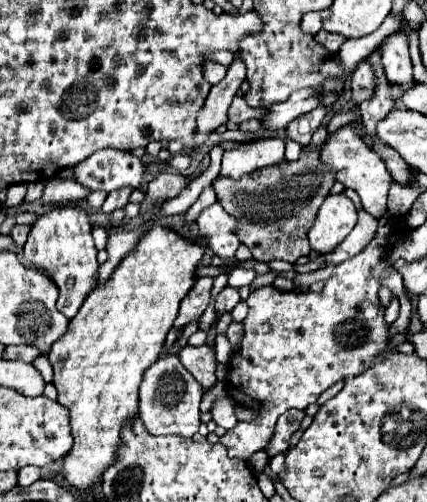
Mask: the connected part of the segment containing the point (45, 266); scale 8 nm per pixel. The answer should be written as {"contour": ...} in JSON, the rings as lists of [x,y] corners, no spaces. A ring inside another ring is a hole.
{"contour":[[[60,207],[54,211],[44,213],[42,217],[38,217],[38,221],[32,225],[28,241],[24,245],[24,259],[46,271],[50,275],[50,279],[54,279],[54,283],[60,289],[60,297],[58,297],[58,311],[64,313],[68,319],[72,319],[78,311],[78,307],[82,305],[82,301],[86,299],[86,295],[96,287],[96,279],[98,279],[98,261],[96,261],[96,247],[94,247],[94,239],[90,235],[92,225],[88,219],[88,213],[76,207]]]}

